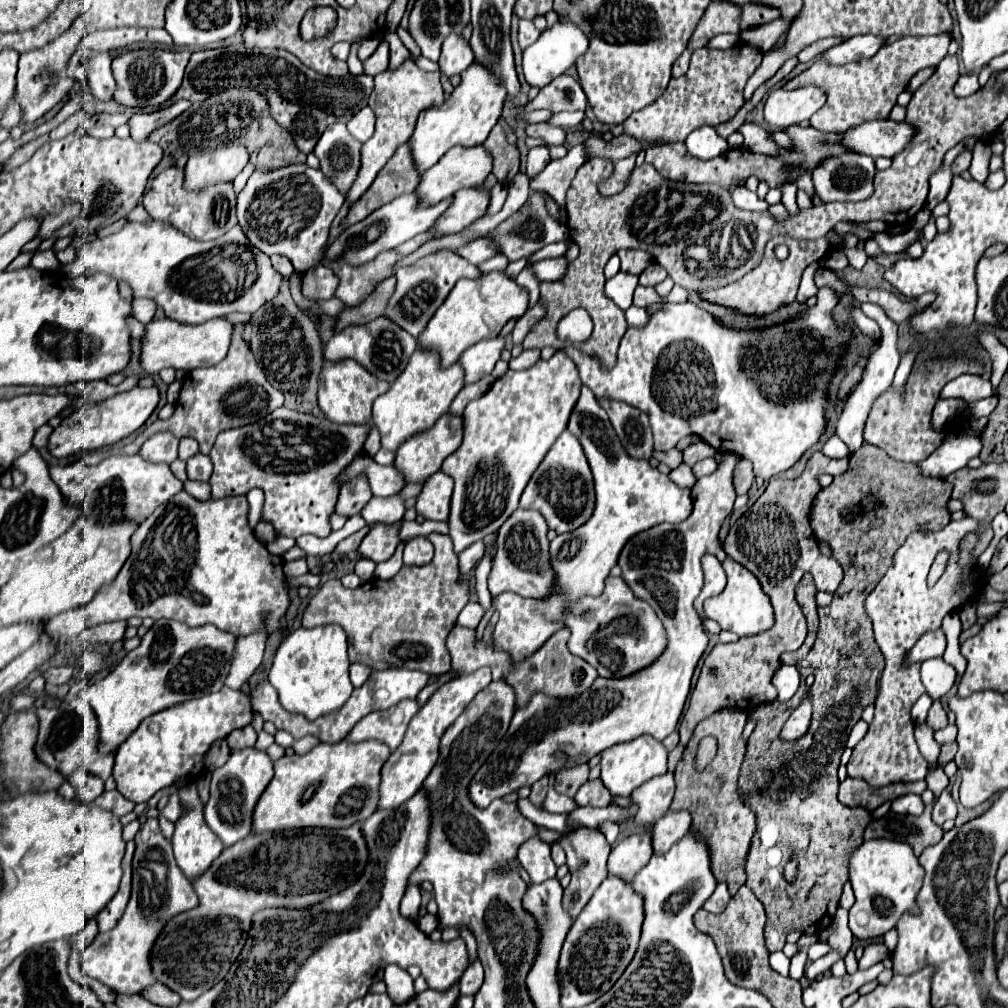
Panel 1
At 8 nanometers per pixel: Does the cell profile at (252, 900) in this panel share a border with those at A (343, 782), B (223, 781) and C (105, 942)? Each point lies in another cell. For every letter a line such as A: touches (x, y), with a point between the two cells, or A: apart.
A: touches (306, 827)
B: touches (238, 841)
C: touches (165, 924)

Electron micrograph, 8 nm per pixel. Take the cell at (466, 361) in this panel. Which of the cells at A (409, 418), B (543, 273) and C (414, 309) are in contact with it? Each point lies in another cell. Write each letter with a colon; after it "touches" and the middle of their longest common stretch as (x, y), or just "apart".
A: touches (462, 373)
B: apart
C: apart

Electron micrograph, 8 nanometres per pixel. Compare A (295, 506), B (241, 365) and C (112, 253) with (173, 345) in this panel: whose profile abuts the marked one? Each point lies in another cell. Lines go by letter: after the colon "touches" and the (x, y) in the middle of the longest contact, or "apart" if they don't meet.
A: apart
B: touches (220, 359)
C: touches (193, 323)

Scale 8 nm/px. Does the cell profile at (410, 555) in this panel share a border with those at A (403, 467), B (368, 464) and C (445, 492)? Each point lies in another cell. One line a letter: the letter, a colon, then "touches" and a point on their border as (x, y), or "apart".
A: apart
B: apart
C: apart

